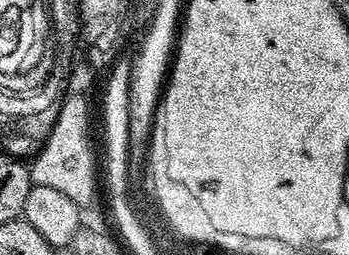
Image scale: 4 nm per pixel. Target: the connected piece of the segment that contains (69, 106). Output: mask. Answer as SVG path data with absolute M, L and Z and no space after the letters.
M80 62L72 67L68 94L57 113L53 130L44 139L45 147L31 163L31 173L32 185L55 188L63 192L63 196L71 196L77 206L85 208L97 190L97 170L93 167L93 146L89 143L89 102L81 94L92 92L95 71L89 62Z

